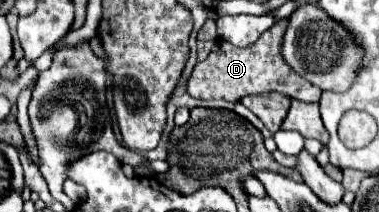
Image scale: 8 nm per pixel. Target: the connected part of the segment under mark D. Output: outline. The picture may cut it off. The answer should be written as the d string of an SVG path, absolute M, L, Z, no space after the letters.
M287 19L275 23L269 31L265 31L255 45L247 49L233 47L227 41L217 39L209 57L197 63L191 79L189 79L189 93L195 99L225 99L225 101L239 101L245 95L259 95L259 93L283 93L289 99L317 103L321 99L321 89L307 83L303 77L293 73L289 65L281 57L281 41L287 27Z

